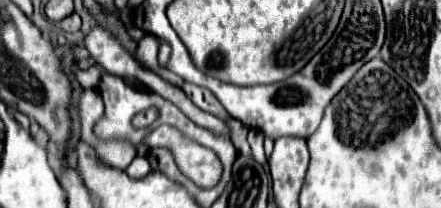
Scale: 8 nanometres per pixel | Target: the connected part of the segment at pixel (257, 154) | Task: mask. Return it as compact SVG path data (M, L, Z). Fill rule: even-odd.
M250 129L248 133L248 143L252 147L252 155L254 159L264 165L266 163L266 155L264 155L264 133L262 131L256 131L256 129Z

